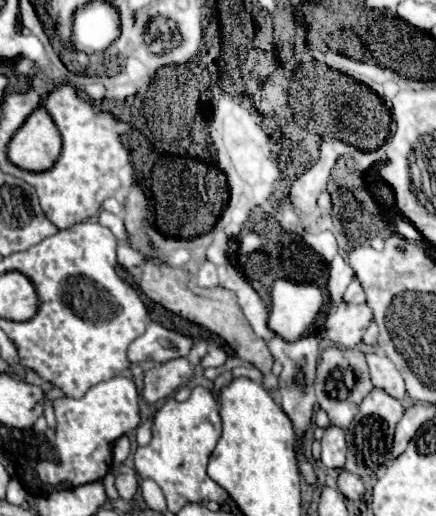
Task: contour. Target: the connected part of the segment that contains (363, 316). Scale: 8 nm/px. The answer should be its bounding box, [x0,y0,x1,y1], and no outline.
[322,303,372,349]

